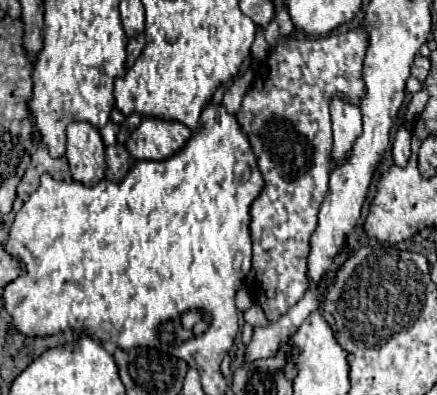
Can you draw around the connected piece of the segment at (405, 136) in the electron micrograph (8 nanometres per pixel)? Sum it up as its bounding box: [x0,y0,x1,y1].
[392,126,410,168]

